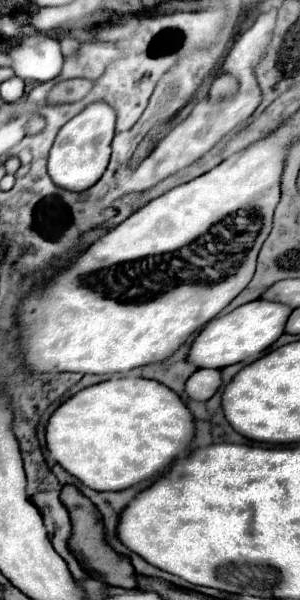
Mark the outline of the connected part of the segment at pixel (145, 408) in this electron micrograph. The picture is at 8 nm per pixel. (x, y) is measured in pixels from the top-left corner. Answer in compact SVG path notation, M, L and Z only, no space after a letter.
M114 378L84 388L48 420L46 444L56 462L88 488L118 492L162 476L174 460L190 454L196 422L190 408L156 380Z

